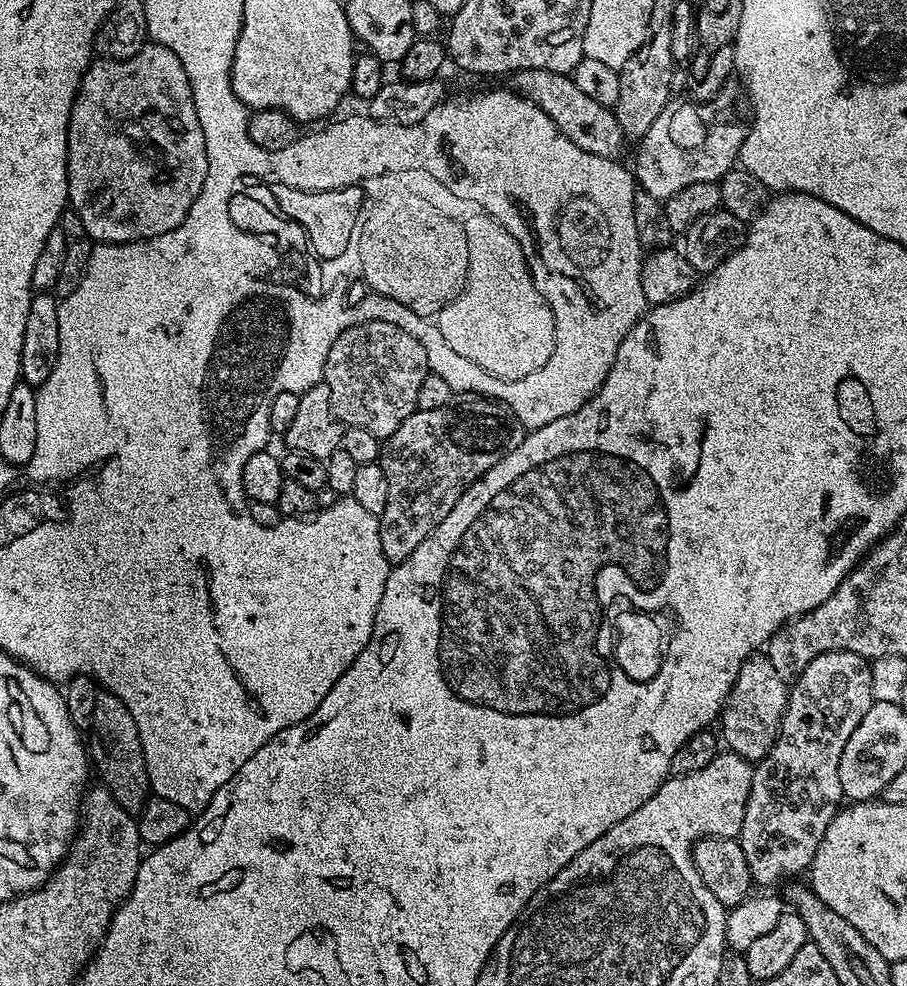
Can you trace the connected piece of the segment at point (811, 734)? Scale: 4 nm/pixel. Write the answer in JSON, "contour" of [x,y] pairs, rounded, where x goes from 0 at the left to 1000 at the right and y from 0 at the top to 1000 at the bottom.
{"contour":[[[907,661],[872,695],[853,757],[829,780],[822,830],[818,830],[814,849],[830,898],[847,903],[859,892],[881,889],[885,880],[894,881],[911,838],[933,811],[924,793],[924,777],[937,744],[946,740],[946,732],[964,713],[960,683],[960,672],[946,663]]]}

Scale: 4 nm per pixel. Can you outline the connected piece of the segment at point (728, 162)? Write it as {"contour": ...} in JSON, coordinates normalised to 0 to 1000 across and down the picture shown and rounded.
{"contour":[[[796,92],[785,101],[746,100],[721,120],[721,128],[703,143],[701,154],[699,182],[710,195],[731,205],[765,185],[793,185],[809,169],[825,130],[811,115],[805,93]]]}

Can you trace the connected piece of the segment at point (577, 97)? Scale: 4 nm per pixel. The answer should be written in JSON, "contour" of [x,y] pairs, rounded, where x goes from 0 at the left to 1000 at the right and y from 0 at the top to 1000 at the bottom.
{"contour":[[[576,71],[563,78],[563,88],[573,96],[589,103],[602,115],[628,144],[642,152],[656,158],[682,159],[690,147],[690,139],[686,128],[681,128],[681,120],[675,110],[664,108],[664,103],[655,103],[644,92],[637,91],[630,76],[606,71]]]}

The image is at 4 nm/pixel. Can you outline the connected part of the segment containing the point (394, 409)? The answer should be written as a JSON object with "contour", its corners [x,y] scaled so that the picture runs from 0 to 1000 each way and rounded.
{"contour":[[[399,327],[386,331],[379,337],[372,339],[368,351],[364,351],[364,359],[359,363],[356,388],[364,391],[366,415],[376,430],[385,435],[398,434],[410,442],[416,442],[419,448],[428,445],[454,418],[460,417],[461,396],[465,392],[465,383],[474,379],[470,355],[461,343],[448,339],[439,331],[430,327]]]}

